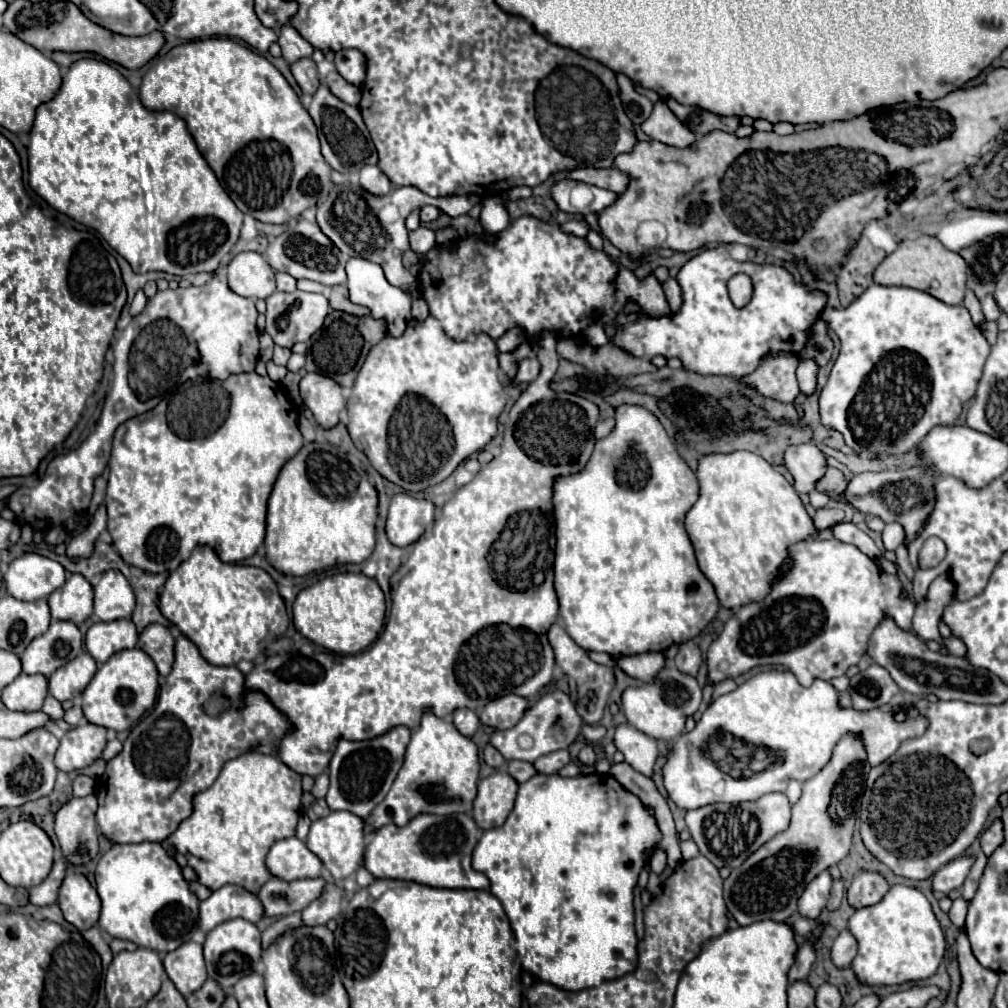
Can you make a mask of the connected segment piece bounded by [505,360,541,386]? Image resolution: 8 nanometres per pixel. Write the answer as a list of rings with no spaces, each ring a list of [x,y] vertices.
[[[523,360],[523,362],[519,362],[519,370],[517,370],[515,380],[509,382],[509,380],[505,378],[505,384],[517,386],[517,384],[521,384],[521,382],[531,382],[531,380],[535,380],[535,378],[539,376],[539,370],[541,370],[539,360]]]

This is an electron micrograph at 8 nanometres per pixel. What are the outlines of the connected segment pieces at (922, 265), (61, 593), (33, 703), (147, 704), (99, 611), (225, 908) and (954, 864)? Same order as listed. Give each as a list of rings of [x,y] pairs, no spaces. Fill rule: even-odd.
[[[919,236],[917,240],[899,242],[897,250],[891,252],[877,266],[873,280],[883,286],[907,286],[921,292],[933,292],[933,296],[945,304],[961,304],[965,294],[965,280],[967,280],[965,270],[967,270],[967,264],[957,252],[947,250],[933,236]]]
[[[81,574],[71,578],[49,596],[49,610],[55,620],[81,624],[93,612],[93,588]]]
[[[19,674],[9,686],[3,688],[1,702],[9,710],[35,712],[41,710],[47,694],[47,678],[43,674]]]
[[[121,650],[99,666],[97,674],[81,694],[81,710],[91,724],[111,728],[115,732],[127,730],[155,704],[159,686],[157,678],[157,668],[143,650]]]
[[[109,570],[103,574],[101,582],[95,586],[95,614],[103,622],[131,618],[135,608],[135,594],[127,578],[119,570]]]
[[[223,886],[199,904],[199,928],[203,932],[233,918],[259,922],[263,916],[265,914],[261,914],[261,906],[257,906],[253,892],[241,890],[241,886]]]
[[[963,856],[963,858],[957,858],[957,860],[951,860],[949,864],[945,864],[941,870],[937,870],[931,878],[933,882],[933,890],[939,890],[939,892],[951,892],[953,888],[961,888],[963,886],[963,880],[967,878],[969,874],[969,868],[973,864],[973,858],[971,856]]]

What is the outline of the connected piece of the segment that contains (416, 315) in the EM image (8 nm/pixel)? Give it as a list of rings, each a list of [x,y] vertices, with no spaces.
[[[418,298],[413,301],[411,306],[412,319],[423,321],[429,316],[429,309],[427,303],[423,298]]]

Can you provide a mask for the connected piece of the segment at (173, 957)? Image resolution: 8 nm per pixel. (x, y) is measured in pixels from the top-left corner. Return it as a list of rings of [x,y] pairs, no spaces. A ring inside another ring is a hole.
[[[185,942],[185,946],[167,952],[163,966],[167,976],[183,996],[199,990],[207,978],[203,948],[197,942]]]

